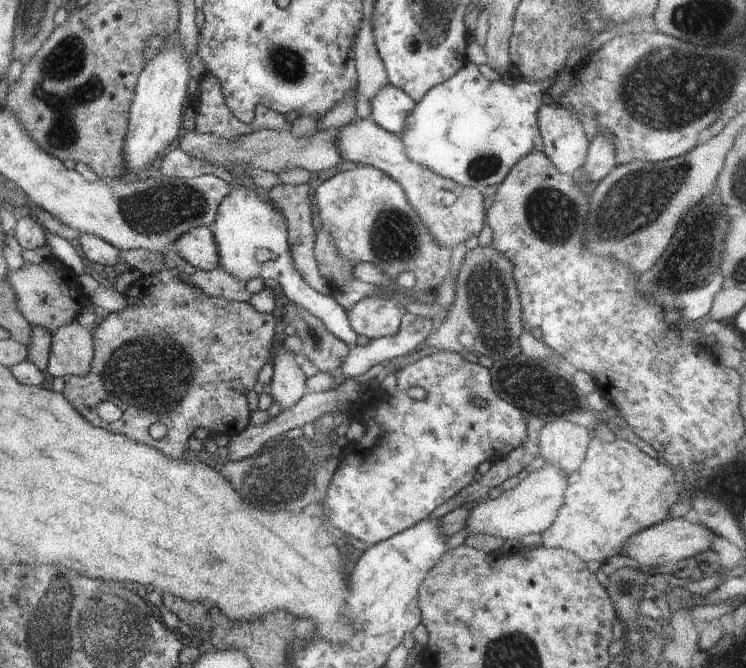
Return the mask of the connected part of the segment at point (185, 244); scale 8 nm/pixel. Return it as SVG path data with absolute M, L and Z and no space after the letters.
M211 226L194 228L173 245L180 257L194 268L207 272L219 267L218 246Z

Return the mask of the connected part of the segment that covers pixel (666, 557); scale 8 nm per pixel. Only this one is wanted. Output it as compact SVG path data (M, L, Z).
M692 516L682 518L667 518L664 522L660 522L646 530L638 532L636 536L630 538L628 546L624 546L624 557L632 558L632 561L639 564L641 568L649 570L658 566L664 566L670 562L677 562L696 556L699 552L712 550L712 540L718 540L720 537L708 530L702 522Z

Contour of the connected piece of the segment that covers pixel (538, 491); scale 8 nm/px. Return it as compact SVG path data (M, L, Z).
M545 464L535 472L520 480L515 488L508 491L498 491L490 499L483 500L472 509L466 520L466 530L469 534L488 534L507 540L520 540L529 534L542 534L556 519L558 510L564 502L568 478L562 472L560 464Z

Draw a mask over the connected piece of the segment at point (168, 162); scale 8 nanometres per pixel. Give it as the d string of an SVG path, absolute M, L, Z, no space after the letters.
M182 148L168 150L159 160L156 166L158 174L174 177L196 177L213 175L226 181L228 184L233 180L232 176L223 166L212 166L206 160L194 158L186 154Z

